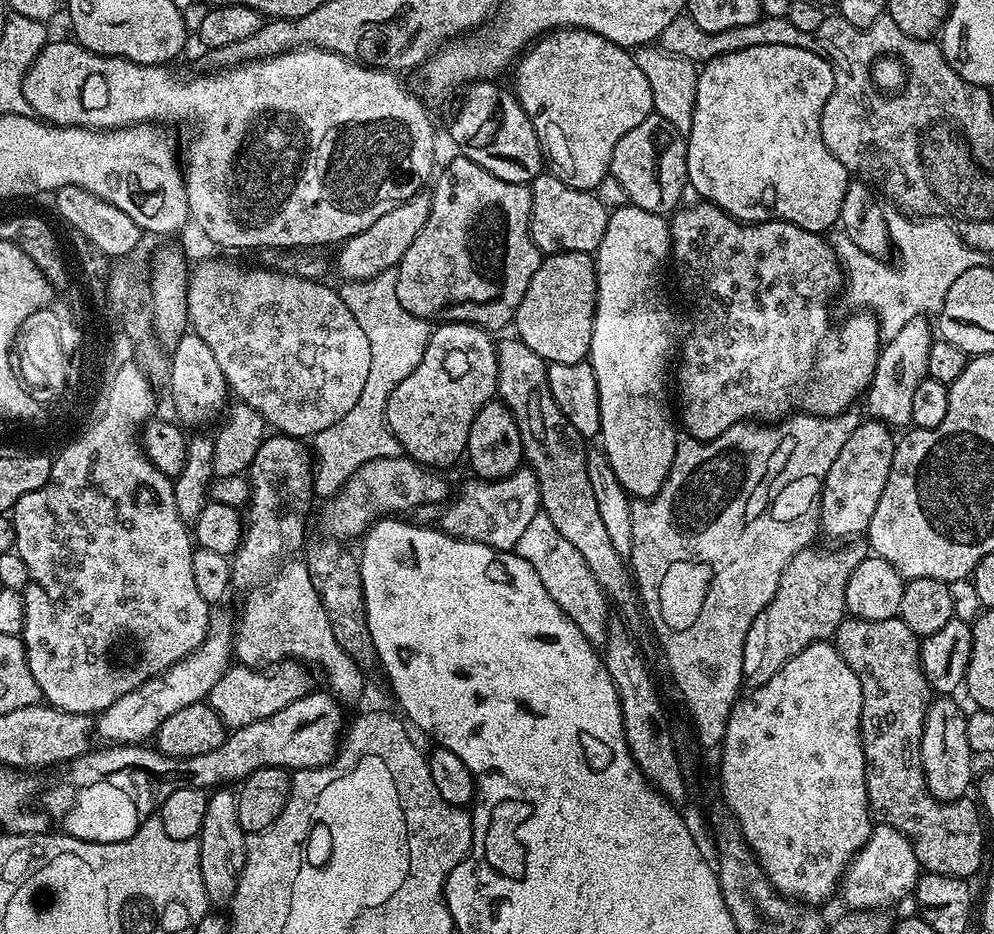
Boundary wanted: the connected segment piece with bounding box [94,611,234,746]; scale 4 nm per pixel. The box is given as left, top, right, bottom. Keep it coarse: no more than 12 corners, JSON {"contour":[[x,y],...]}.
{"contour":[[213,611],[186,658],[99,713],[105,745],[143,745],[199,704],[234,660],[234,620]]}

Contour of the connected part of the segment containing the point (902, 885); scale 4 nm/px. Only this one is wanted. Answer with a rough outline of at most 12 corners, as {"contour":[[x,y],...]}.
{"contour":[[880,822],[844,871],[852,910],[884,910],[922,869],[894,826]]}

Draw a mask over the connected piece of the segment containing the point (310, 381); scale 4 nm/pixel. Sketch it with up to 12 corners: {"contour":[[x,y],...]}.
{"contour":[[208,260],[188,322],[229,393],[311,438],[370,342],[319,279]]}

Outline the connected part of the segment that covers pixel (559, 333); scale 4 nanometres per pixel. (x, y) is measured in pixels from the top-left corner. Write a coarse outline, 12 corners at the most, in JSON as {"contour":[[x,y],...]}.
{"contour":[[540,261],[515,335],[548,364],[588,360],[596,261]]}

